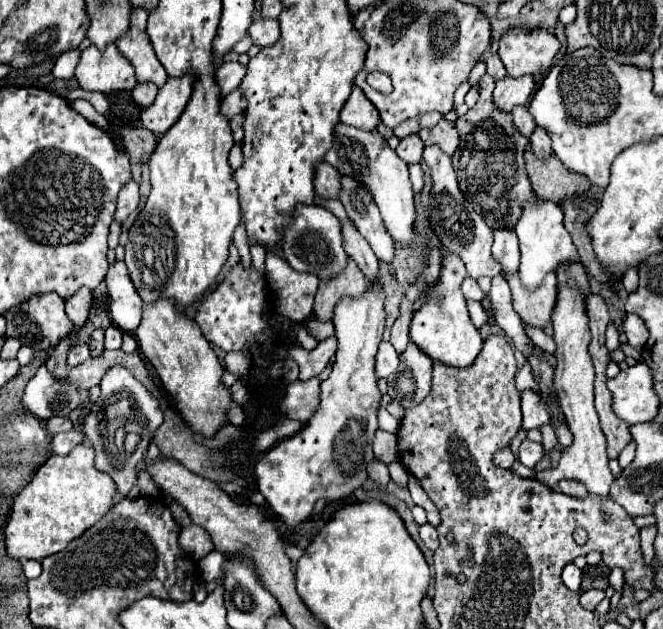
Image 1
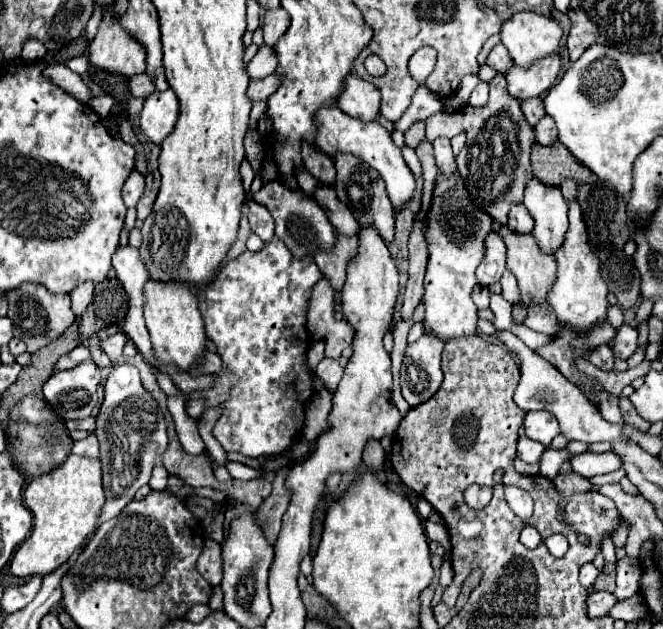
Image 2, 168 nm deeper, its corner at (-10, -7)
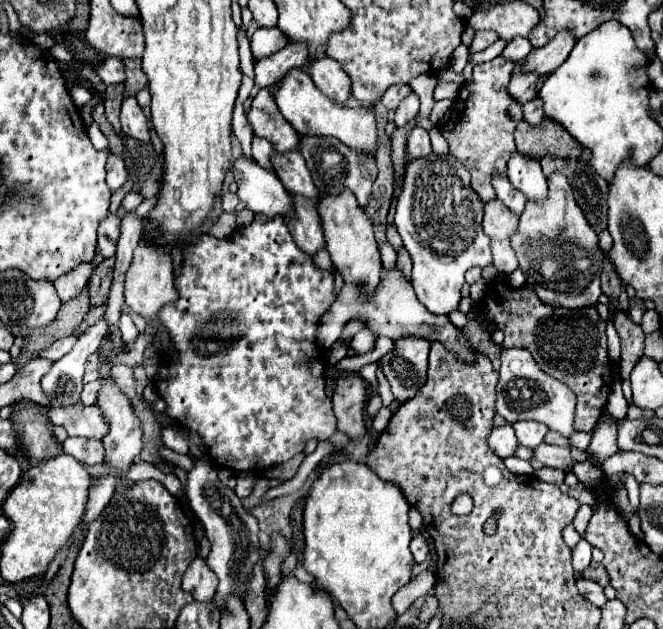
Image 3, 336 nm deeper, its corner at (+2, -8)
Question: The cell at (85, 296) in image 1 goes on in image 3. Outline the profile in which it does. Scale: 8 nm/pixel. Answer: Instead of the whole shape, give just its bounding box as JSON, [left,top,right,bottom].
[54,264,92,302]

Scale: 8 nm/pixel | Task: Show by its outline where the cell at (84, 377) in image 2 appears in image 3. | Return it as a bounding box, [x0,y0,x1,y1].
[42,318,106,408]

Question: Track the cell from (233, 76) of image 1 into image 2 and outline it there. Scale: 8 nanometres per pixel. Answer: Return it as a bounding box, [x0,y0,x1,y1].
[248,43,278,79]

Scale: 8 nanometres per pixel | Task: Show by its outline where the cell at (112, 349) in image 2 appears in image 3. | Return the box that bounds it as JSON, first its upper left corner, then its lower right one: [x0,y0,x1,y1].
[42,336,78,362]

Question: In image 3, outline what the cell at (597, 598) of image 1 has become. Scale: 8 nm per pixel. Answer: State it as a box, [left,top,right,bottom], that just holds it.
[578,578,608,608]

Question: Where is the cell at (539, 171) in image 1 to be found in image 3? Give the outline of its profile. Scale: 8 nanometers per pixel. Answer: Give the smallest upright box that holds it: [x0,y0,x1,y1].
[516,120,582,160]

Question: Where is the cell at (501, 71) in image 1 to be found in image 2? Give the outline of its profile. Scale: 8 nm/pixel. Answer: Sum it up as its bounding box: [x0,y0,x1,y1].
[486,43,512,73]

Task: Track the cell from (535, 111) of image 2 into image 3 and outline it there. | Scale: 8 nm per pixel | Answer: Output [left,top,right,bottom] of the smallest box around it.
[508,68,538,104]

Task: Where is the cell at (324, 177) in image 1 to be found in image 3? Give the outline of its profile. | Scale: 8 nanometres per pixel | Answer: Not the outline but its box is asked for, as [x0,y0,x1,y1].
[248,88,300,154]

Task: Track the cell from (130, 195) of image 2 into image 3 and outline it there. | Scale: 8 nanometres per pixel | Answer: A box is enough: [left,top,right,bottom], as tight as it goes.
[106,154,128,192]

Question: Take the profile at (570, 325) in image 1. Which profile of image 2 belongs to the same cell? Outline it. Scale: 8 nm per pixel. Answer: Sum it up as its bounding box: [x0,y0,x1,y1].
[546,199,608,331]

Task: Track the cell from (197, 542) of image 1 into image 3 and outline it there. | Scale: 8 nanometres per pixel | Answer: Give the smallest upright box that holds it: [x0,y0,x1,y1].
[182,558,218,602]

